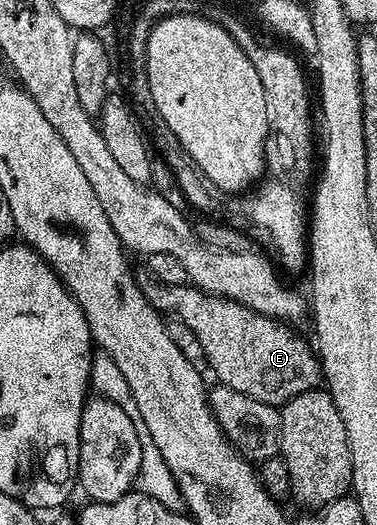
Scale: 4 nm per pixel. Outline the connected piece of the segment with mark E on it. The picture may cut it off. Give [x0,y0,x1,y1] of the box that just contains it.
[136,270,322,406]

